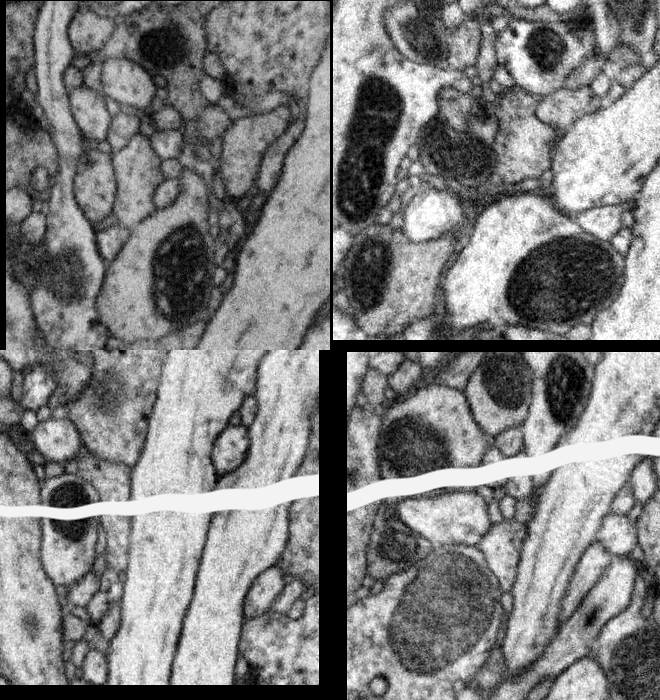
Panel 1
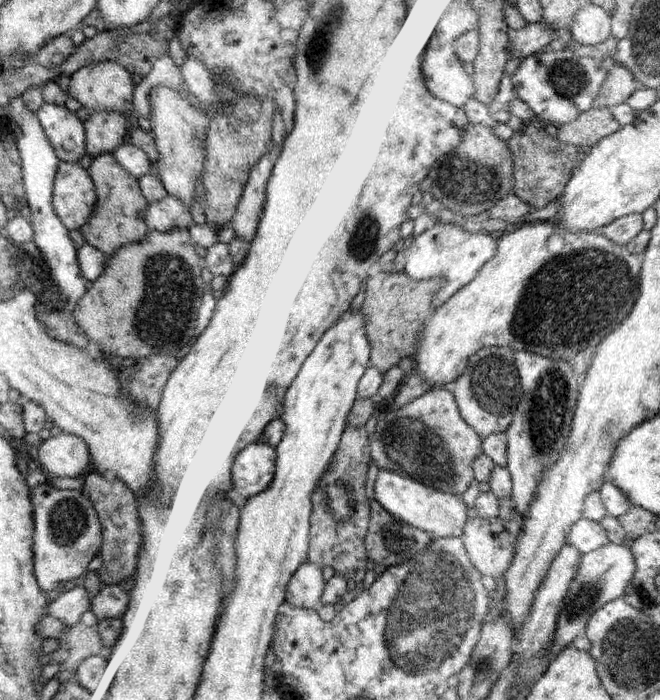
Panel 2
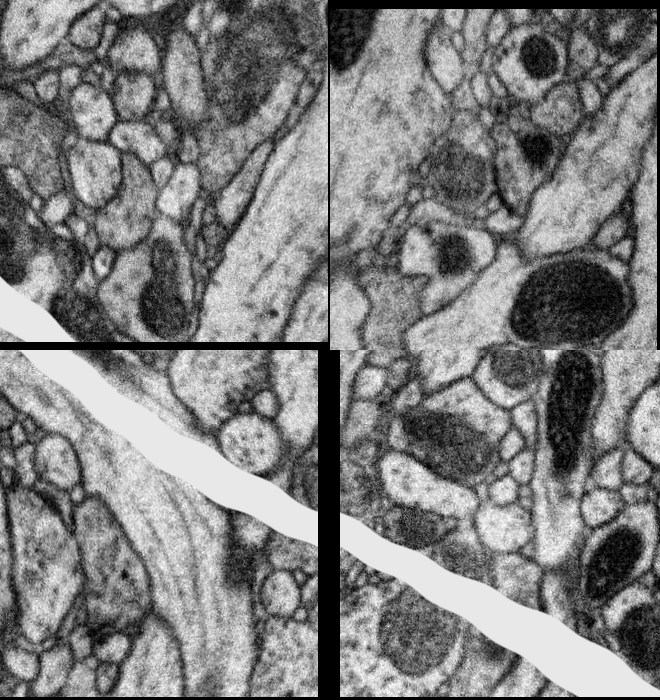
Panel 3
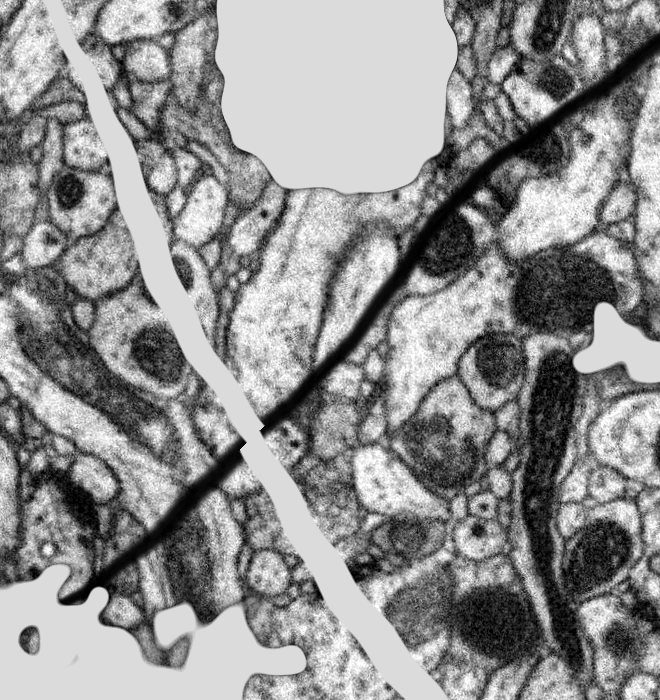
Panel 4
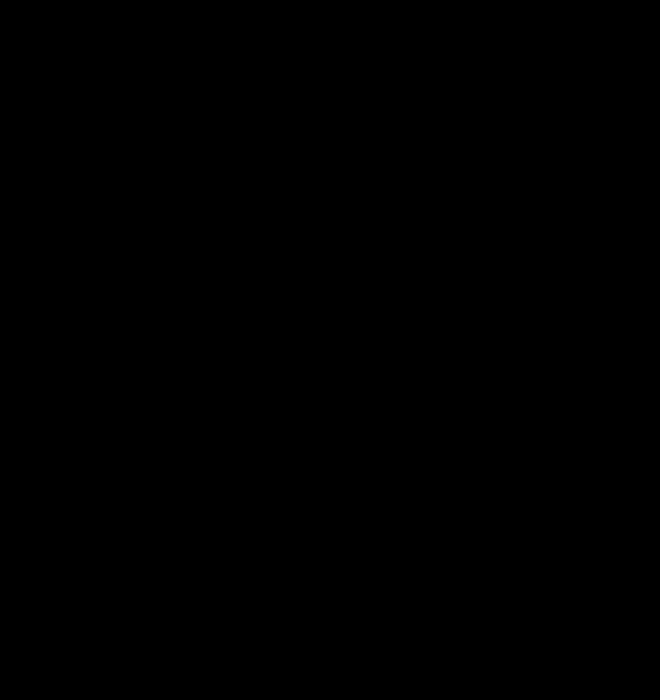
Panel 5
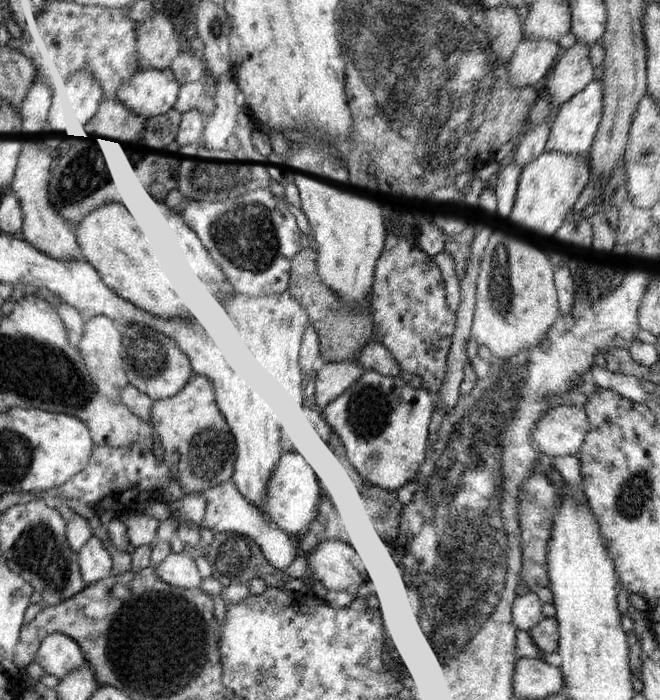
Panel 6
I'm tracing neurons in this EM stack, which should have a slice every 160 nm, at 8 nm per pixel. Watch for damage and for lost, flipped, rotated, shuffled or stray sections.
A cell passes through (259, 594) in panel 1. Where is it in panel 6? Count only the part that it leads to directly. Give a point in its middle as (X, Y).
(333, 563)

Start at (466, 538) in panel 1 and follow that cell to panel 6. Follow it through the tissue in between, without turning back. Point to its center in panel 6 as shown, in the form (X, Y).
(291, 498)

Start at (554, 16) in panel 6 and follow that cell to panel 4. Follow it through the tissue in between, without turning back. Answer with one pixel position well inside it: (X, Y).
(146, 62)

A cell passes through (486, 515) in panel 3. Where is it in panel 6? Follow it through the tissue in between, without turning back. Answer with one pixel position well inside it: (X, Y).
(179, 570)

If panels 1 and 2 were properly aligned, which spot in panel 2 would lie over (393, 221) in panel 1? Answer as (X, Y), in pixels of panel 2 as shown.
(402, 258)

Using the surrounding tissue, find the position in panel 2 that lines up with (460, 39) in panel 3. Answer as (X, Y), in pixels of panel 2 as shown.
(471, 64)

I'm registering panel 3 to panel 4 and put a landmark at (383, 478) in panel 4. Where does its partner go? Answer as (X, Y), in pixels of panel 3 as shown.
(399, 474)

